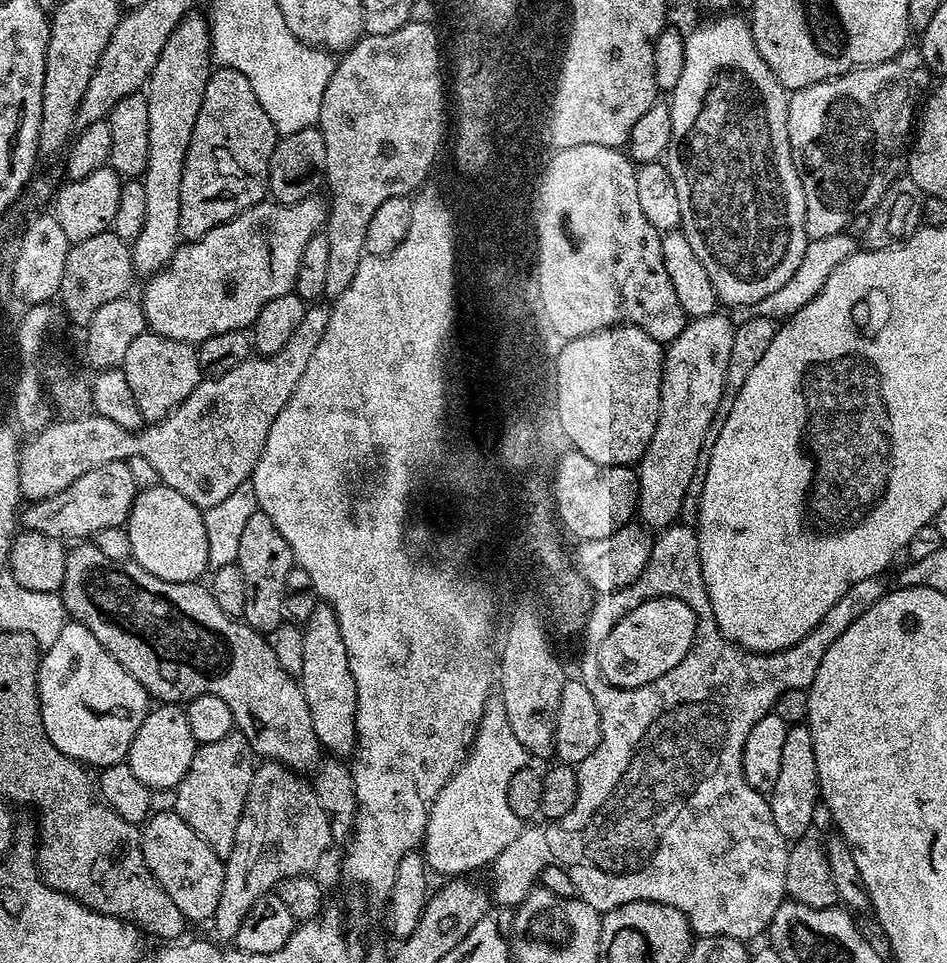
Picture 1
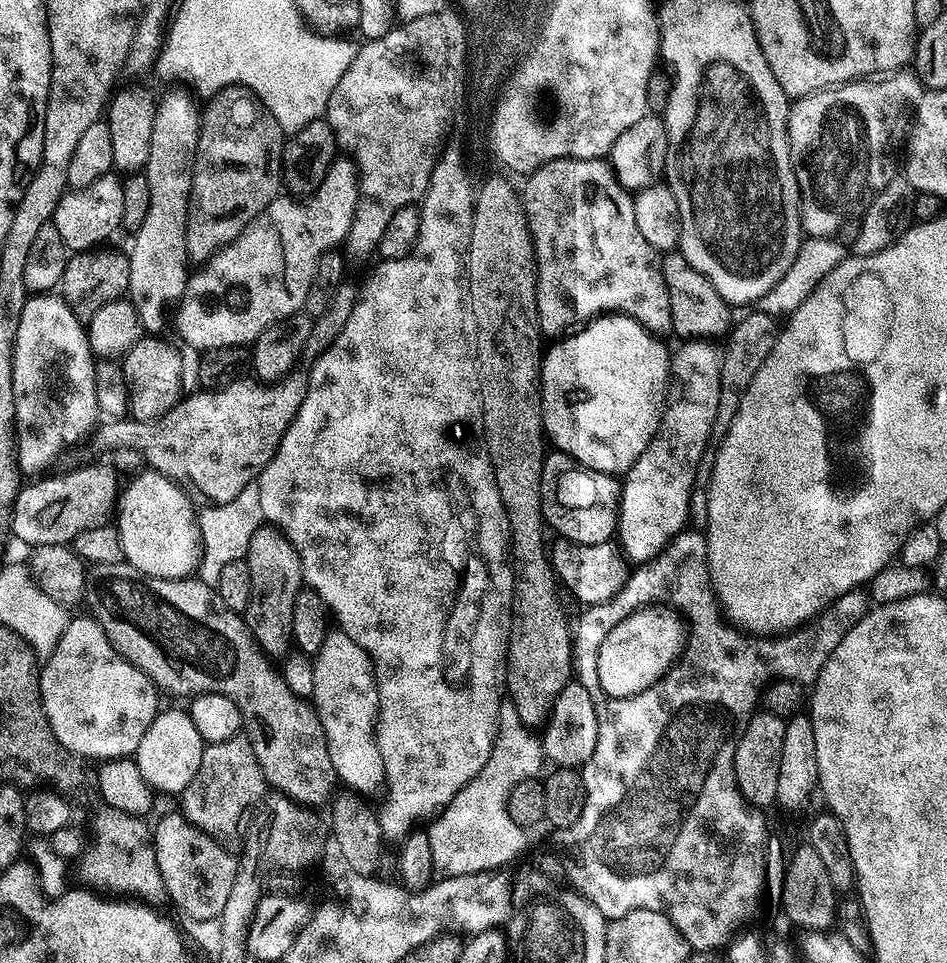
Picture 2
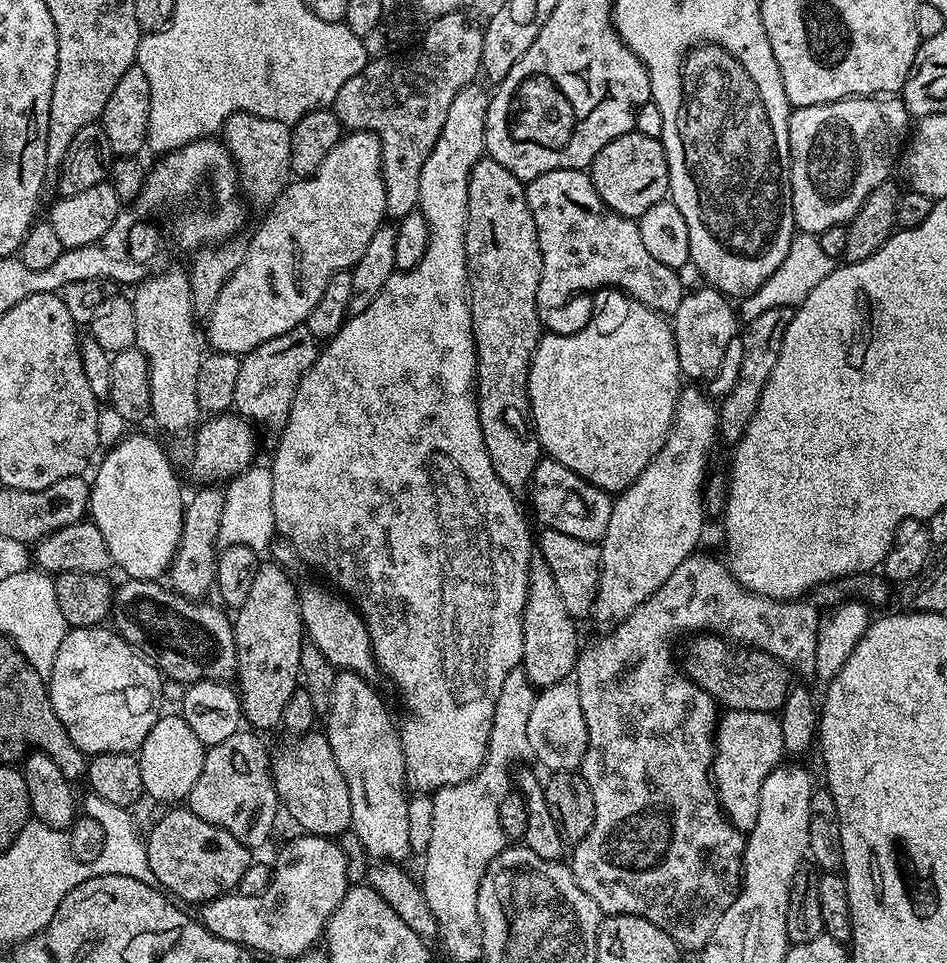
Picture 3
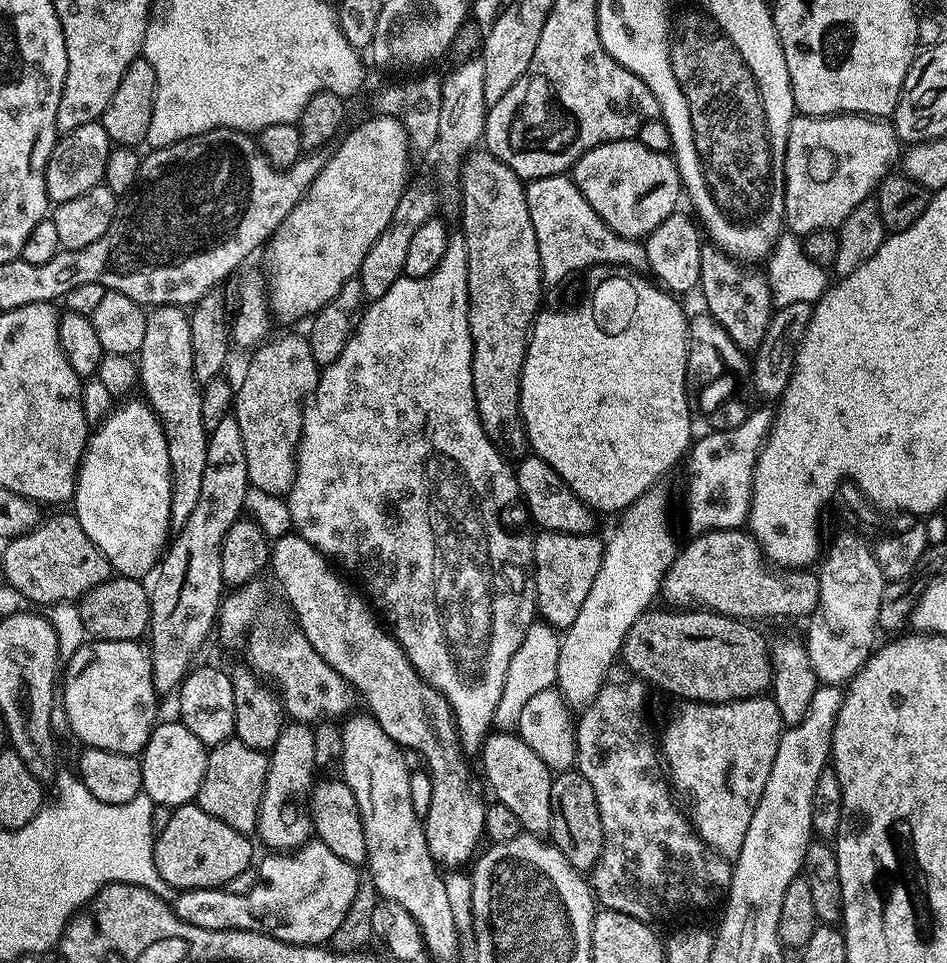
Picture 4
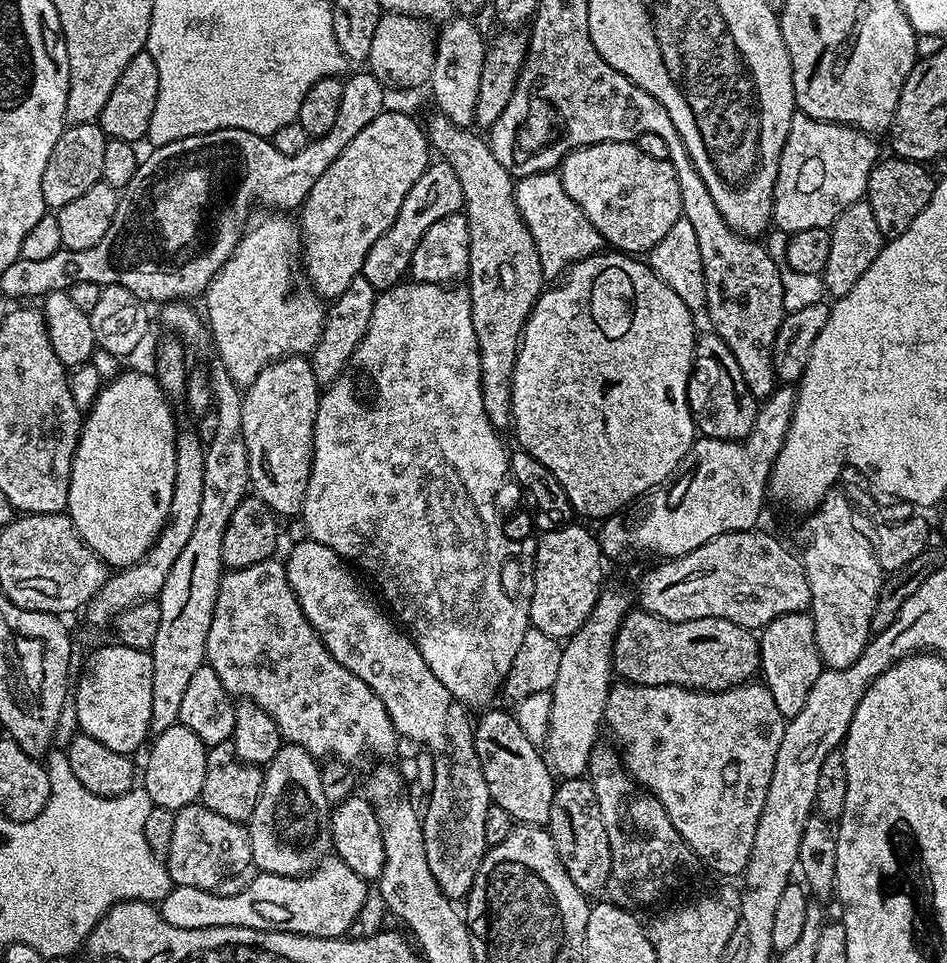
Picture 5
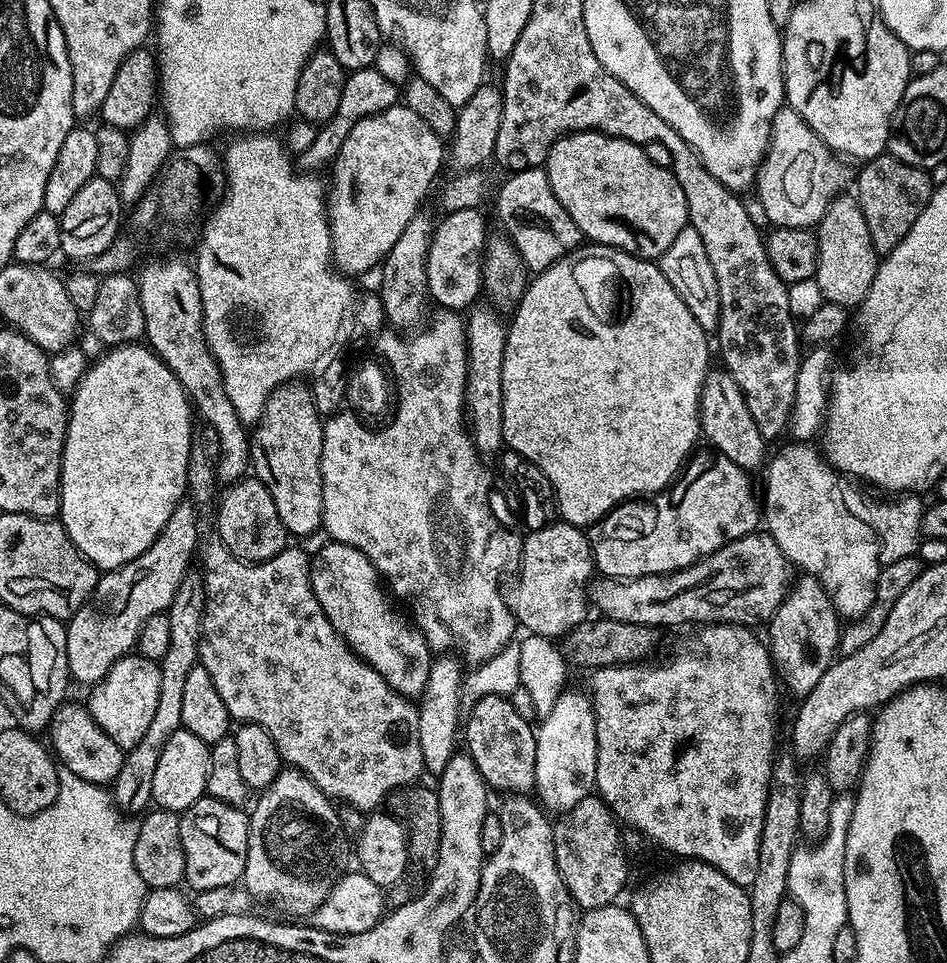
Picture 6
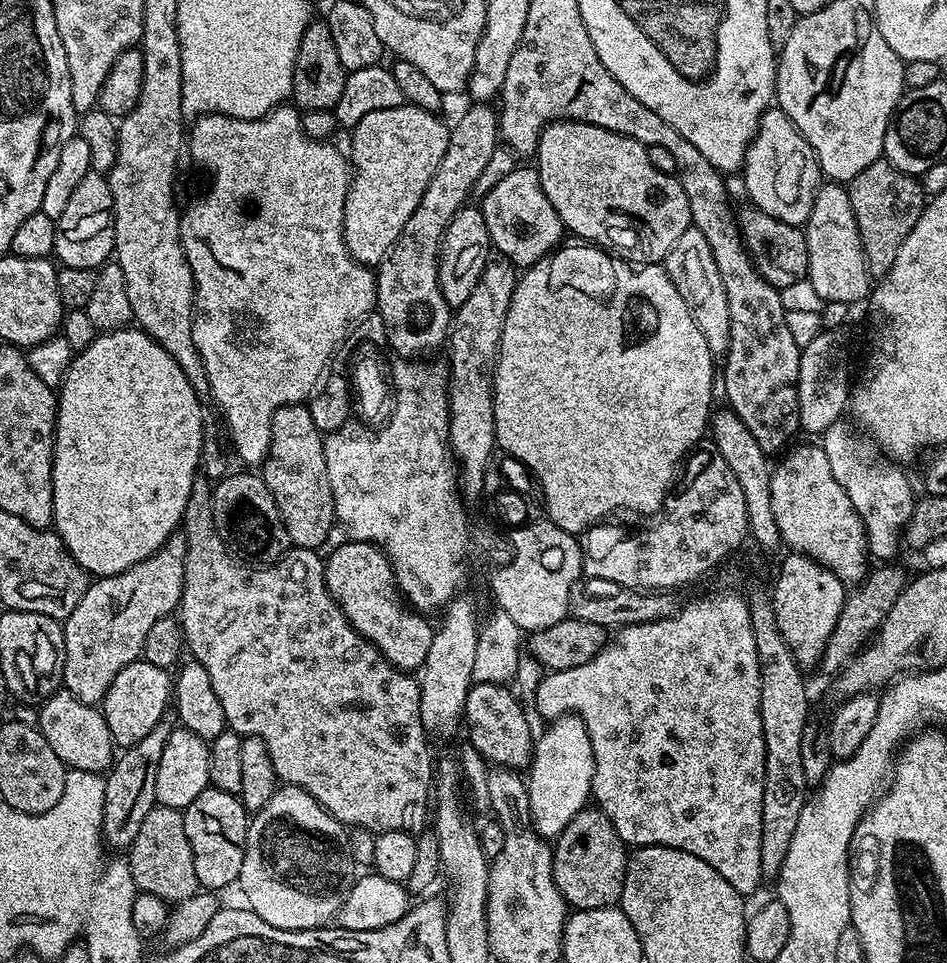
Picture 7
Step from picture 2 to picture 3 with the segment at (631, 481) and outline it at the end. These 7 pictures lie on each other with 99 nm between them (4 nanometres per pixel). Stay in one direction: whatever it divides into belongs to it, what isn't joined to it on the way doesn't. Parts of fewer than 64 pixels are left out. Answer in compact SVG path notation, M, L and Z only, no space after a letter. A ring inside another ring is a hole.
M681 387L676 403L676 417L662 450L654 454L650 466L646 466L646 470L638 474L635 482L612 501L610 522L600 544L600 581L591 611L591 615L596 616L600 624L611 625L613 622L625 620L639 604L651 598L654 590L658 590L658 586L662 586L662 582L666 582L666 578L670 578L670 574L674 574L674 570L682 566L687 556L697 551L696 543L704 532L704 516L706 517L704 489L706 477L709 475L708 455L711 454L712 447L718 444L720 426L717 405L711 404L707 394L700 388L703 387Z

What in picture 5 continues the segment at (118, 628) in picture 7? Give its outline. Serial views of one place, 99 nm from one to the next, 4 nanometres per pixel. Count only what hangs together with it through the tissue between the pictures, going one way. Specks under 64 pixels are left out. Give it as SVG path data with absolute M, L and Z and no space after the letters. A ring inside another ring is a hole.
M194 430L177 431L176 453L174 454L174 494L170 498L170 510L166 514L166 522L156 536L156 541L150 550L137 564L129 568L121 568L115 574L109 575L108 580L94 594L94 598L86 606L88 620L94 627L103 624L111 625L116 615L142 600L159 597L162 586L166 582L166 574L170 574L170 566L174 566L178 554L182 554L191 531L194 530L198 509L202 507L202 474L204 473L204 448L202 441Z

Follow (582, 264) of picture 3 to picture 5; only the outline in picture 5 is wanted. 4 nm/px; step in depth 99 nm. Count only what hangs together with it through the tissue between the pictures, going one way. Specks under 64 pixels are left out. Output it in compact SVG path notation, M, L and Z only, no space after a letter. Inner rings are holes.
M555 171L521 176L515 181L515 185L516 205L522 216L522 222L530 230L530 238L534 238L538 262L545 277L552 278L556 275L559 277L580 260L597 255L605 247L602 234L598 234L590 218L582 214L582 206L578 206L578 202L574 202L570 194L566 194Z

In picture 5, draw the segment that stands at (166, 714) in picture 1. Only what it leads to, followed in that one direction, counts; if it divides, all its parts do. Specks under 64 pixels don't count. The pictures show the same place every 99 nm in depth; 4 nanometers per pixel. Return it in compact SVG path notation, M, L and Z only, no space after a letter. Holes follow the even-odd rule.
M177 722L174 726L155 733L151 744L148 765L142 768L142 787L150 794L153 805L157 808L179 810L188 804L197 803L202 794L202 782L206 782L208 757L208 748L202 738L198 738L194 730Z

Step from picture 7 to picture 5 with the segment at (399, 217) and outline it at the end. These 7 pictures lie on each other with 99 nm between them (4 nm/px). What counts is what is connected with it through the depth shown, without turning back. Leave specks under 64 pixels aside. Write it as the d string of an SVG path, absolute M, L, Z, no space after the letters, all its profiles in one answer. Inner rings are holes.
M385 110L378 114L378 118L374 118L374 122L370 122L370 126L354 134L350 146L346 146L346 150L342 150L342 154L330 162L326 174L314 182L314 190L310 190L299 209L298 227L302 237L302 268L304 264L308 271L307 283L317 296L331 298L342 294L342 290L350 286L350 281L361 275L370 246L390 228L403 198L428 168L428 152L430 145L421 121L419 124L414 117L404 112Z

